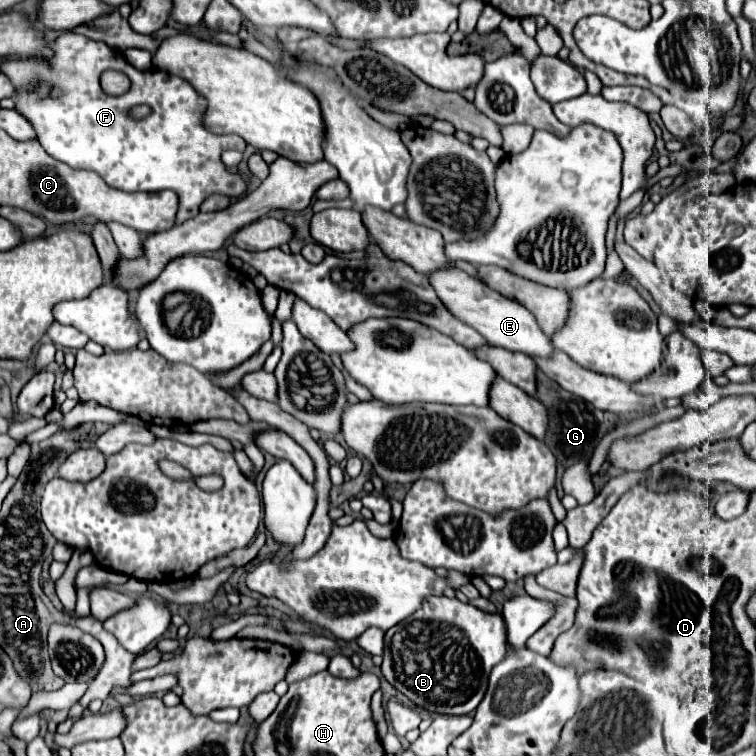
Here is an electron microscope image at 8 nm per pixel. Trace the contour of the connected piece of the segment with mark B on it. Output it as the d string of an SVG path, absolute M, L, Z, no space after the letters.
M440 595L424 599L422 609L386 631L382 673L390 685L426 711L468 715L486 693L492 667L504 657L506 627L498 613L484 613L470 603Z

